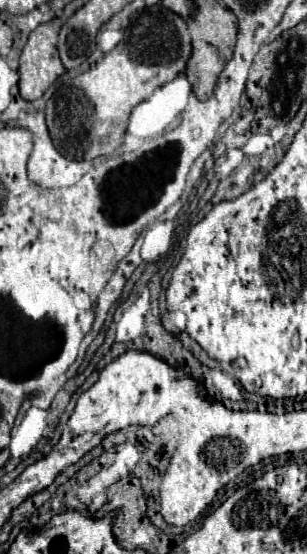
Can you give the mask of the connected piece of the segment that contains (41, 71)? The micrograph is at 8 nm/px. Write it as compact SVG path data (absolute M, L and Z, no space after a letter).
M46 23L38 27L20 55L20 95L26 101L36 101L44 91L66 71L56 53L56 27L60 23Z

